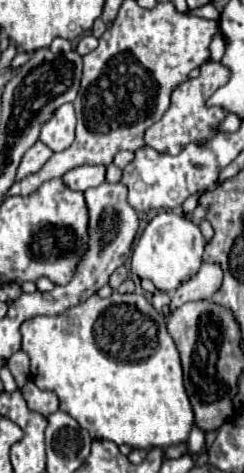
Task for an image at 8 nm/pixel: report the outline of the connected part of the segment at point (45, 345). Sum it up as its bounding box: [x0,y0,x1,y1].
[20,292,194,448]

